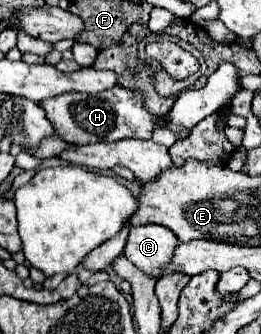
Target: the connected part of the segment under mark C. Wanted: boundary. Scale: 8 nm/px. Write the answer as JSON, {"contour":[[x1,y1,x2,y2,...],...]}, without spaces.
{"contour":[[158,225,130,227,124,255,144,273,160,279,160,267,170,259,178,237]]}

